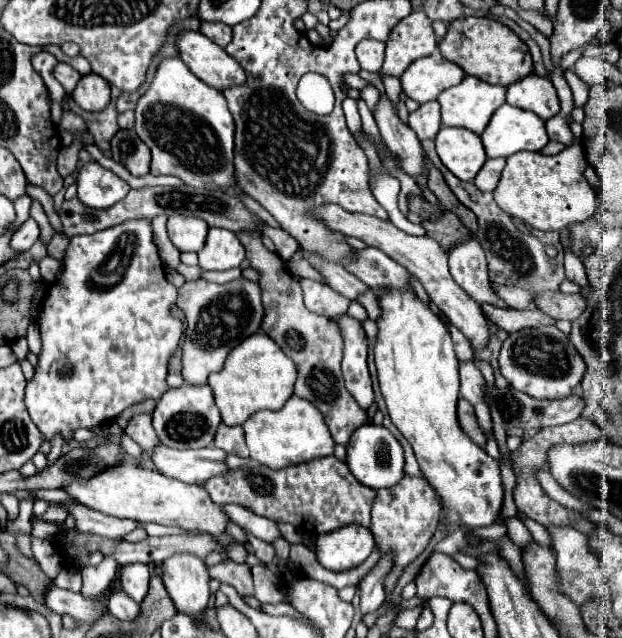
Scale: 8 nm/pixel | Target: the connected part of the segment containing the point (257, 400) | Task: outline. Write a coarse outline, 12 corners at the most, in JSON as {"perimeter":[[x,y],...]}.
{"perimeter":[[265,332],[209,376],[225,424],[279,410],[297,368]]}

